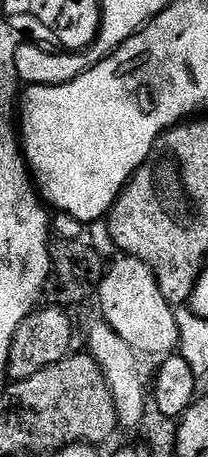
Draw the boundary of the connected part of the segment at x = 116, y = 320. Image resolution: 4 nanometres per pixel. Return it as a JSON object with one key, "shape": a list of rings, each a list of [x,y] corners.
{"shape":[[[126,254],[120,255],[115,262],[112,268],[110,265],[104,271],[103,281],[99,284],[97,301],[103,311],[102,319],[130,348],[144,357],[162,358],[174,353],[179,347],[176,309],[168,304],[165,294],[161,294],[153,270],[137,257]]]}

